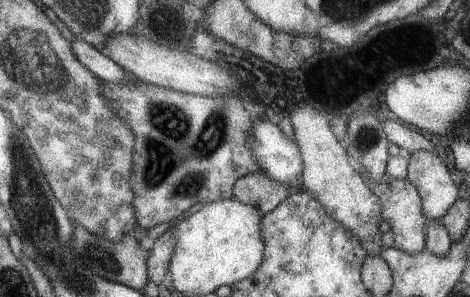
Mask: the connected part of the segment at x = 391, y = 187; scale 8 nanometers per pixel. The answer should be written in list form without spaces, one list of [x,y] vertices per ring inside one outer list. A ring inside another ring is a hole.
[[[359,172],[363,180],[369,184],[373,194],[377,196],[381,204],[385,204],[383,216],[390,222],[394,236],[394,246],[408,253],[418,253],[425,249],[426,230],[428,218],[422,211],[422,198],[414,184],[409,179],[399,180],[385,172],[381,180],[373,180],[367,173]]]

